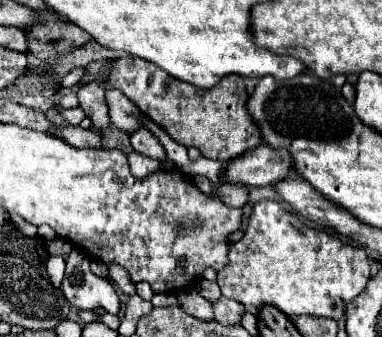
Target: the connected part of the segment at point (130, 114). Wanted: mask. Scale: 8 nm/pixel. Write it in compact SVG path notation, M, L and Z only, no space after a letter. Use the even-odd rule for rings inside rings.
M111 88L107 94L107 106L109 106L109 118L111 118L111 124L117 126L119 130L125 130L125 132L133 132L133 130L139 130L139 120L143 118L141 110L137 110L137 106L133 106L133 102L129 98L125 98L123 92Z

